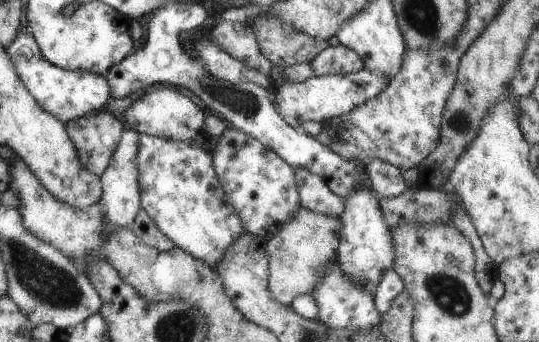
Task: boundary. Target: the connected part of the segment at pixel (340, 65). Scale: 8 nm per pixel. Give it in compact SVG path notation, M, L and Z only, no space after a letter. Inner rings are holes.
M339 44L327 46L309 62L314 76L346 75L363 69L363 61L355 51Z

